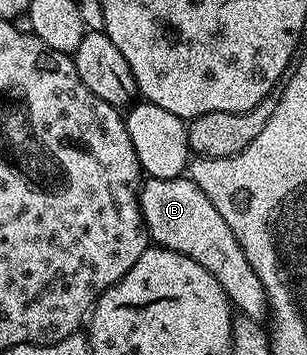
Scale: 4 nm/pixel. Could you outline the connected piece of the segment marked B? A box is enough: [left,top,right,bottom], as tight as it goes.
[138,175,269,321]

